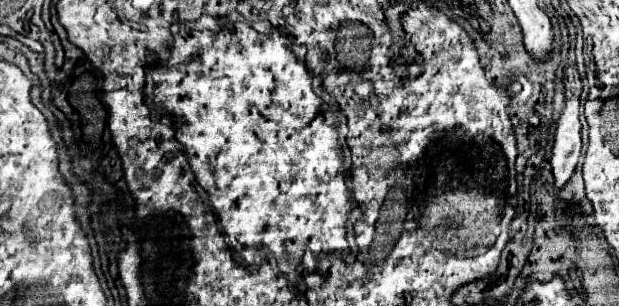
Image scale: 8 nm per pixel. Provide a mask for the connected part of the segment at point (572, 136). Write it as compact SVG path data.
M565 80L565 110L557 124L555 146L553 146L553 176L555 186L561 190L575 172L579 152L581 152L581 122L579 122L579 94L581 82Z

